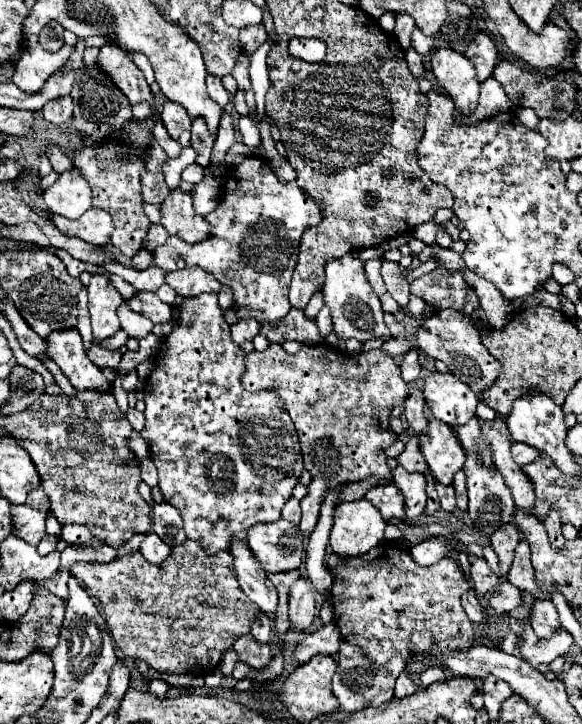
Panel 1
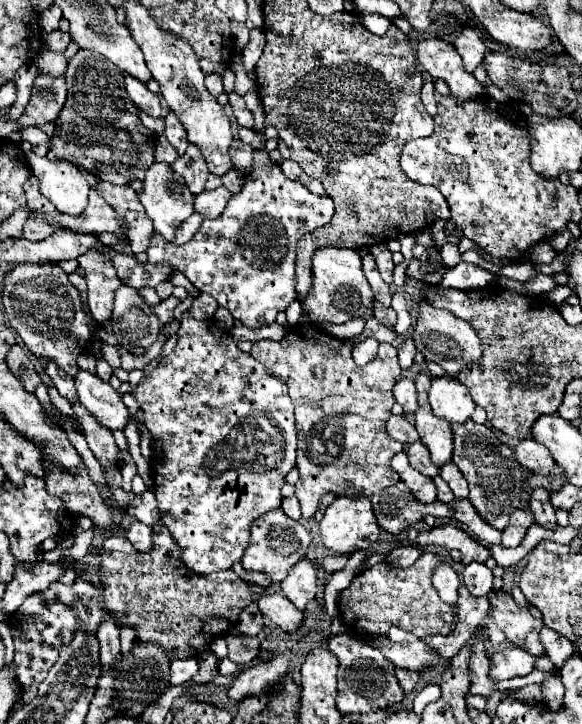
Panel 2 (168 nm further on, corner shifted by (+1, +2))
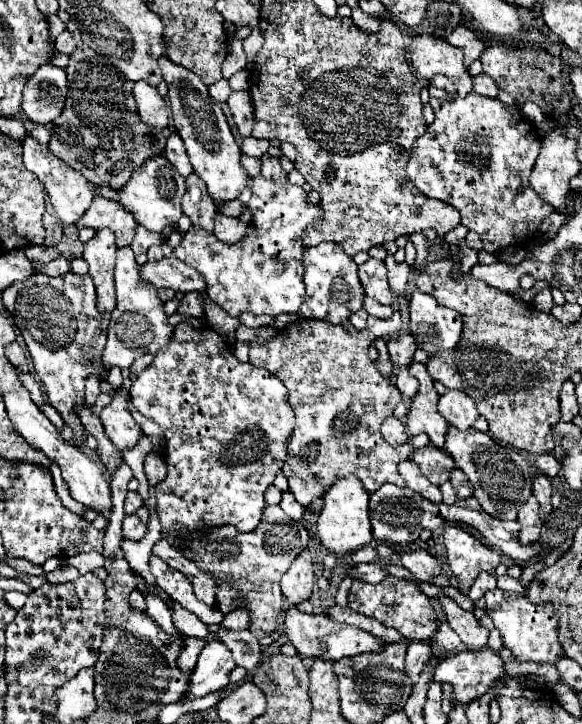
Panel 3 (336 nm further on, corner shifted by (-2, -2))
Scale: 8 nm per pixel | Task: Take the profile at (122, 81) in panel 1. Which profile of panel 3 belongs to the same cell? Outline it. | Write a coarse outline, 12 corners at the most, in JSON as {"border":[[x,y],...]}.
{"border":[[136,82],[134,98],[142,122],[160,132],[168,108],[154,86]]}

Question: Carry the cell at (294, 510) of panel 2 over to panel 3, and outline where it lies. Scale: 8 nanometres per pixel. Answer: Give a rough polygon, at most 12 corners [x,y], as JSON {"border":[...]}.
{"border":[[284,492],[280,508],[290,518],[300,520],[306,512],[290,492]]}

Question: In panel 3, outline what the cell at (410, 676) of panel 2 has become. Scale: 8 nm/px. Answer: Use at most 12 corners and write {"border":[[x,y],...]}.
{"border":[[410,642],[406,676],[418,680],[430,658],[430,642]]}

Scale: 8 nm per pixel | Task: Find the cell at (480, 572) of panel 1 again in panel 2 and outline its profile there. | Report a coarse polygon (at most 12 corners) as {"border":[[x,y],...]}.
{"border":[[479,562],[463,568],[463,584],[473,596],[493,588],[493,572]]}

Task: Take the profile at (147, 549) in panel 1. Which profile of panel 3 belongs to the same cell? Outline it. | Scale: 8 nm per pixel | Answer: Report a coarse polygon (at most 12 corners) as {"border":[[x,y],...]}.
{"border":[[136,514],[124,518],[122,536],[142,540],[146,526]]}

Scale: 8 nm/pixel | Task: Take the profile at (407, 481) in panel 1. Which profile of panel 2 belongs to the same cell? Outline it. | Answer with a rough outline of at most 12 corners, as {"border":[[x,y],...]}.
{"border":[[407,454],[391,460],[395,472],[409,486],[413,496],[435,502],[437,490],[431,478],[409,466]]}

